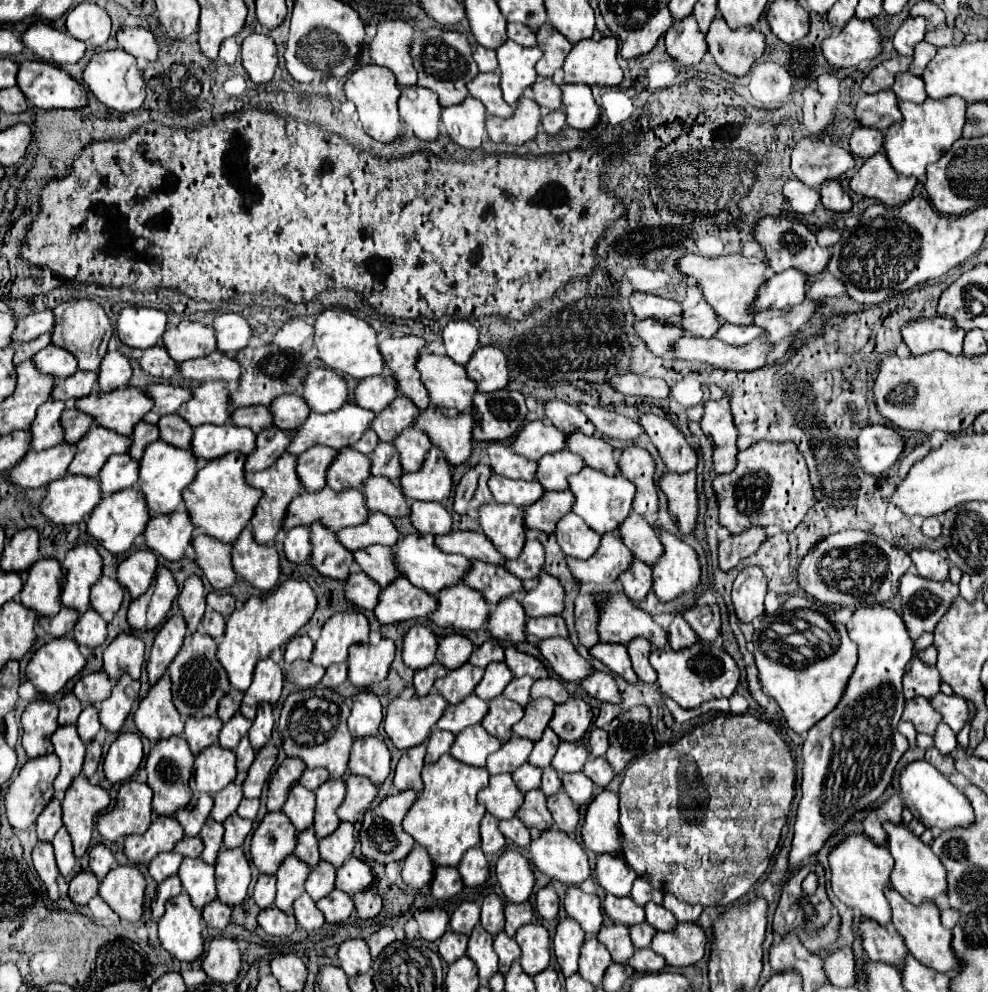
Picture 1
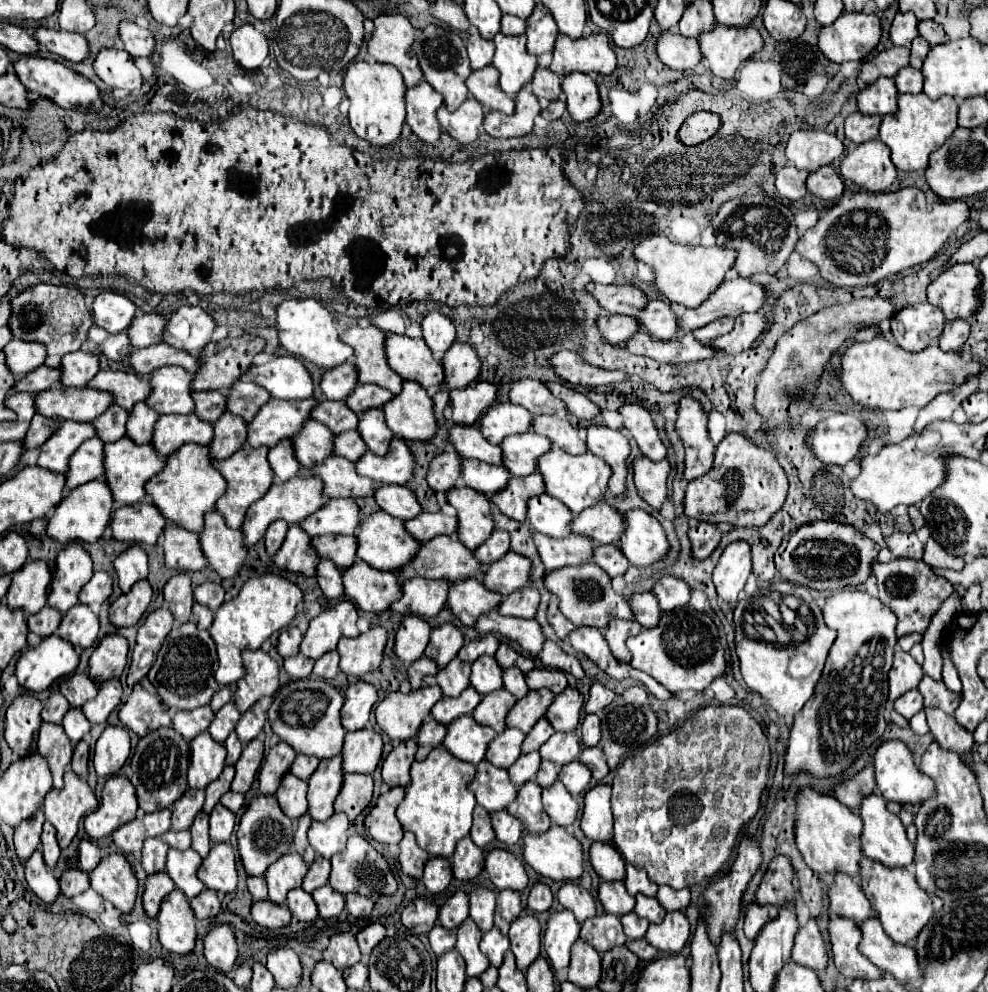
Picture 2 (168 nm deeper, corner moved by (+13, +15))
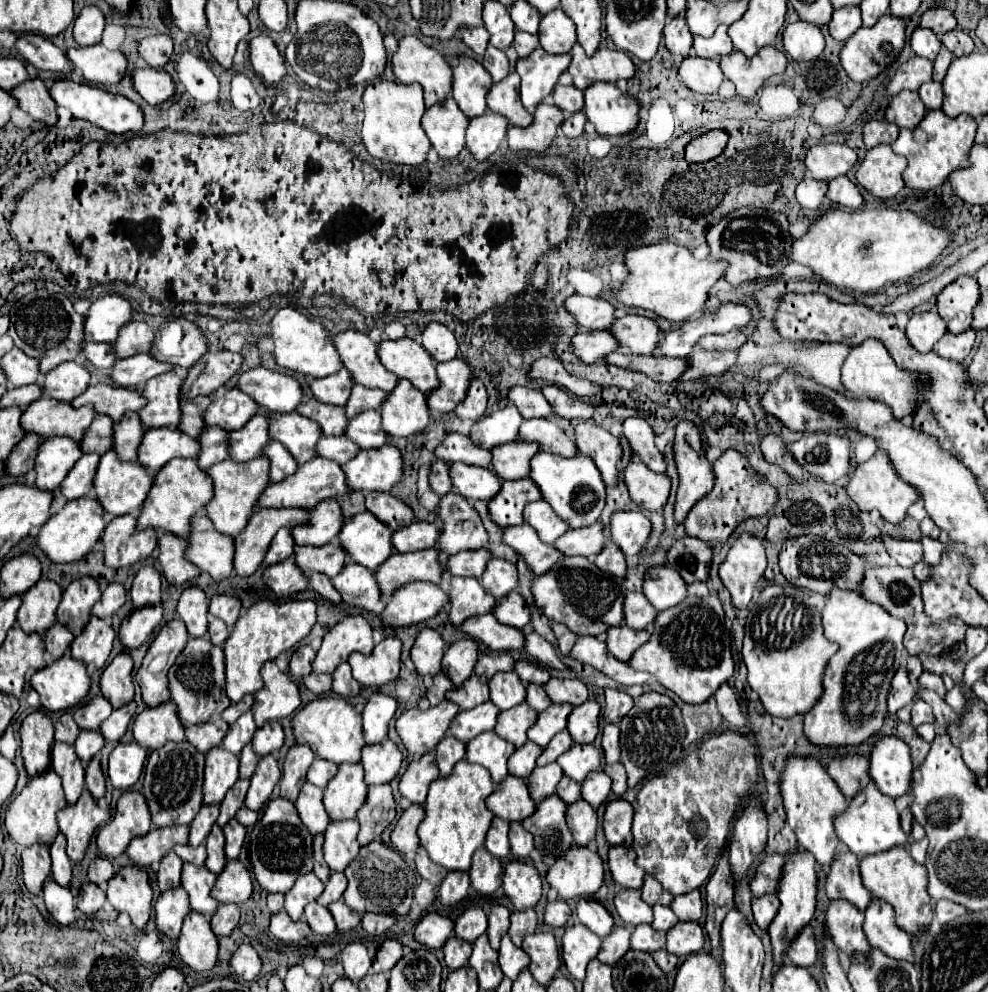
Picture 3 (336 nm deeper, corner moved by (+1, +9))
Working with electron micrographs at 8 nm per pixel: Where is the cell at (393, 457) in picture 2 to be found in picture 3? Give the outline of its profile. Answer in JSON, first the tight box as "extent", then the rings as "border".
{"extent":[341,444,403,492],"border":[[[393,444],[379,450],[359,450],[359,454],[341,466],[349,490],[389,492],[403,476],[403,460]]]}

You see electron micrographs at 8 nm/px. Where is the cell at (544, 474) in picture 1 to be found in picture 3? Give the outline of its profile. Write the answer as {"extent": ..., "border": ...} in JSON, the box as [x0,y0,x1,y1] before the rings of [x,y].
{"extent":[491,442,539,480],"border":[[[511,442],[491,448],[493,472],[501,480],[521,480],[529,476],[529,462],[539,452],[537,444],[531,442]]]}

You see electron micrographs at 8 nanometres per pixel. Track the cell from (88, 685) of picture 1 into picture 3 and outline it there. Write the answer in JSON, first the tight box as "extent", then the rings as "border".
{"extent":[73,696,113,730],"border":[[[97,696],[89,704],[79,706],[73,712],[73,718],[81,730],[99,730],[99,726],[103,724],[103,720],[109,718],[111,712],[113,712],[111,704],[103,696]]]}

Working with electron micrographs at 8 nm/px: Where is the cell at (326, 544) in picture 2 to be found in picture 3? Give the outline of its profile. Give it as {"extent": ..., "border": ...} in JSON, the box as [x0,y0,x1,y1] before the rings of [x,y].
{"extent":[295,542,345,578],"border":[[[337,542],[325,546],[295,546],[295,564],[299,570],[321,572],[329,578],[335,578],[345,564],[345,552]]]}

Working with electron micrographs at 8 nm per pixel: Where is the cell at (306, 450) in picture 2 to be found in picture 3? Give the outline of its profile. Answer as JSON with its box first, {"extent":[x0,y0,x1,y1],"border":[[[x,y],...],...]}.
{"extent":[263,410,321,466],"border":[[[263,410],[263,414],[269,420],[269,438],[281,442],[299,466],[315,458],[315,444],[321,438],[321,430],[315,422],[297,412],[275,414],[271,410]]]}

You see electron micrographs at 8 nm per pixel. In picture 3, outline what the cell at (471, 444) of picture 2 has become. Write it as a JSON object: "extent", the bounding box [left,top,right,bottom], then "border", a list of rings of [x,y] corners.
{"extent":[435,432,491,468],"border":[[[457,432],[449,434],[435,448],[435,456],[445,460],[447,464],[465,462],[465,464],[473,464],[473,466],[491,468],[491,452],[475,446],[469,436],[463,436],[463,434],[457,434]]]}

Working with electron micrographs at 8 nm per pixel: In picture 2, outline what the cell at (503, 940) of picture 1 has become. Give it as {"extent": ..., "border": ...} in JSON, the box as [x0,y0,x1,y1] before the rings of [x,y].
{"extent":[481,926,509,968],"border":[[[495,926],[489,932],[485,932],[481,938],[481,950],[489,958],[491,966],[495,966],[495,968],[501,966],[501,960],[503,960],[503,954],[507,948],[509,948],[509,938],[503,936],[499,932],[499,928],[495,928]]]}

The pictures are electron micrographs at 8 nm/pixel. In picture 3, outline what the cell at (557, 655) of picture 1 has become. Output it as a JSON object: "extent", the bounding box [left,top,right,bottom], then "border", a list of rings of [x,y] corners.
{"extent":[459,612,523,652],"border":[[[491,612],[467,618],[459,624],[459,630],[471,638],[481,640],[491,650],[507,652],[523,648],[523,630],[499,624]]]}

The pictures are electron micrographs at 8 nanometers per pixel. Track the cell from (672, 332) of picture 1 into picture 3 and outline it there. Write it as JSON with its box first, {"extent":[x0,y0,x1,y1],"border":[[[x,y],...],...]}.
{"extent":[571,330,617,364],"border":[[[581,330],[571,338],[571,348],[581,362],[591,364],[603,358],[605,354],[613,352],[617,348],[617,342],[607,330],[593,330],[593,332]]]}

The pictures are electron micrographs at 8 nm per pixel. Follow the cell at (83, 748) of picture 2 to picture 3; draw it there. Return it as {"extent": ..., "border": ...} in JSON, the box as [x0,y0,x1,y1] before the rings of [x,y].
{"extent":[85,756,105,800],"border":[[[95,756],[89,762],[89,766],[85,770],[85,784],[95,800],[99,800],[105,794],[105,776],[103,776],[103,770],[99,764],[99,756]]]}

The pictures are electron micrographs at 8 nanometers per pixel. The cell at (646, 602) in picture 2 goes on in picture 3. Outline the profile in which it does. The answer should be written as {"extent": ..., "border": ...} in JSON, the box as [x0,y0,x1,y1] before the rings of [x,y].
{"extent":[623,592,657,628],"border":[[[627,592],[623,602],[623,624],[629,628],[647,628],[651,626],[653,618],[657,616],[657,610],[647,604],[647,598],[641,592]]]}

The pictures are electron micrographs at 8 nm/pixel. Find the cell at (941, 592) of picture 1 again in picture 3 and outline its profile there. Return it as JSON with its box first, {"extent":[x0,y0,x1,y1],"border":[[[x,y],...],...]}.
{"extent":[861,566,967,656],"border":[[[883,566],[883,568],[869,568],[865,570],[863,584],[861,584],[861,594],[879,606],[883,606],[891,616],[901,618],[907,624],[905,632],[905,648],[911,656],[919,654],[931,654],[931,656],[941,656],[951,652],[953,646],[965,640],[965,630],[967,626],[959,618],[951,618],[947,622],[931,622],[925,612],[923,612],[923,602],[921,602],[921,588],[919,580],[913,576],[911,568],[903,566]]]}

